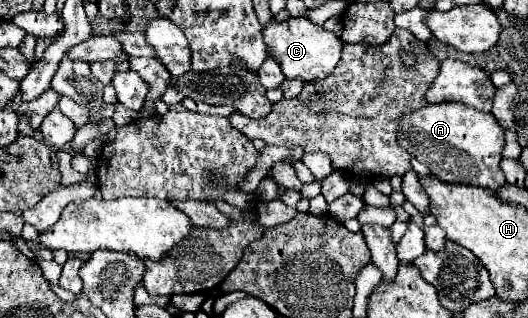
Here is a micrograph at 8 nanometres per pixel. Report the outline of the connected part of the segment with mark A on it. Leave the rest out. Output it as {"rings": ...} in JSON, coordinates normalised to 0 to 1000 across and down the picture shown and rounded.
{"rings":[[[809,327],[756,371],[756,459],[805,516],[816,547],[850,579],[888,579],[922,597],[941,597],[956,579],[949,535],[956,428],[934,358],[884,340],[881,327]]]}

